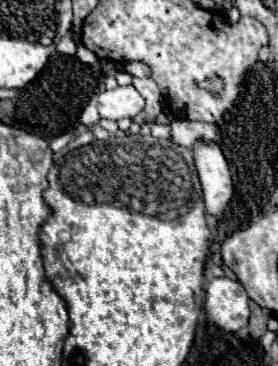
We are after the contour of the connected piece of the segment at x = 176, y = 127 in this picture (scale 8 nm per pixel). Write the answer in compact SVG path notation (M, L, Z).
M174 121L170 123L170 139L178 145L186 145L186 149L192 149L196 141L218 141L218 127L210 123L198 123L198 121Z

